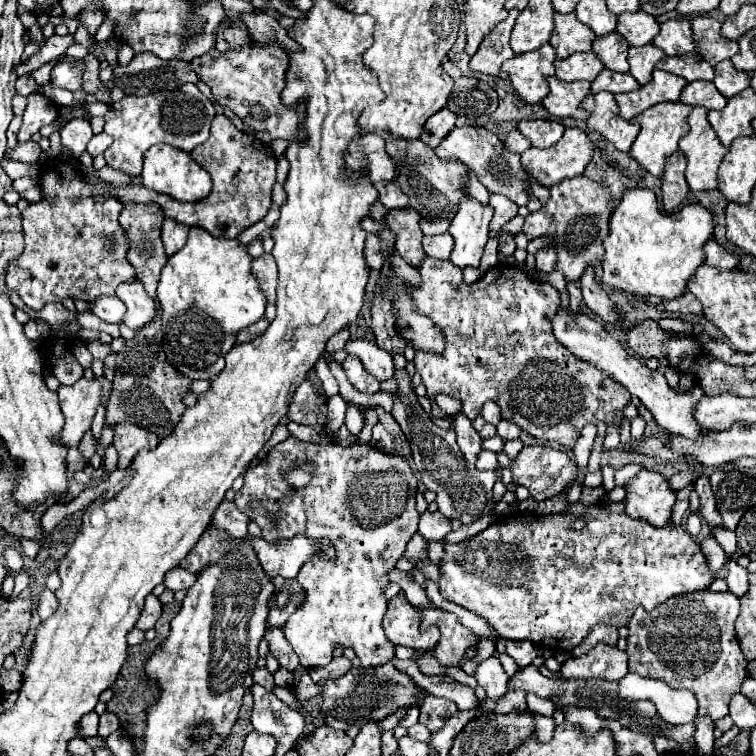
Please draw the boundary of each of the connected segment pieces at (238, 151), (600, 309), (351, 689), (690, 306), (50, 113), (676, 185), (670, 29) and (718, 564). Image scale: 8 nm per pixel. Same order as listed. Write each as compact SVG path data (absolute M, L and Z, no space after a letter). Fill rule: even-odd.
M222 114L212 120L210 138L190 152L194 156L194 160L200 162L200 166L212 176L212 182L214 182L212 192L206 198L198 200L196 204L184 204L178 200L172 200L166 194L150 192L144 186L128 186L128 188L120 188L120 190L126 200L160 206L160 210L164 212L166 218L172 218L180 224L202 226L216 238L218 236L236 238L248 226L260 222L266 216L270 202L272 202L272 198L270 198L272 186L276 182L276 156L262 142L246 142L250 138L254 138L254 136L250 136L246 132L238 132L234 128L234 124Z
M586 268L582 278L580 278L580 284L582 284L582 296L584 296L584 302L586 306L596 312L602 320L606 322L616 322L620 316L614 312L616 306L614 302L608 300L606 292L600 288L600 284L596 282L596 276L594 276L594 268Z
M384 664L378 668L352 668L346 676L338 680L322 680L312 682L306 668L294 672L294 694L298 700L310 700L322 694L322 710L326 714L326 726L334 730L348 730L350 726L362 728L370 720L384 720L386 716L394 714L402 706L418 706L420 702L414 700L416 684L404 672L396 670L392 664Z
M688 290L674 300L662 300L662 304L666 312L672 312L672 314L702 314L702 306L698 304L696 296Z
M40 92L28 96L28 104L24 110L24 122L18 132L18 142L28 142L42 126L54 122L58 118L58 106L50 98Z
M678 150L674 156L670 156L664 176L662 176L662 206L666 212L672 212L682 204L682 200L688 194L688 184L684 178L686 170L686 156Z
M674 18L660 24L658 36L652 40L654 46L664 50L668 56L684 56L694 52L692 28L688 18Z
M710 534L700 542L700 546L702 546L702 552L704 552L706 560L708 560L708 568L710 568L712 576L718 578L718 570L720 570L720 568L724 566L724 562L726 562L724 550L720 548L720 544L718 544Z

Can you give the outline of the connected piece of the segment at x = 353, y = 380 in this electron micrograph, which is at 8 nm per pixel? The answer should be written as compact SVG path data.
M346 356L346 360L342 362L342 368L350 380L350 384L360 390L360 392L366 392L366 394L376 394L380 390L380 382L376 376L372 376L364 366L362 362L356 358L356 356Z

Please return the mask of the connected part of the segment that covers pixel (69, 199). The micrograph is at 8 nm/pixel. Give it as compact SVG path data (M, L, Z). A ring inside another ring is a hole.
M56 158L46 160L46 164L40 166L40 174L42 174L40 188L44 200L40 200L38 204L30 204L22 212L26 248L22 256L8 266L6 274L8 290L16 290L28 308L40 310L46 302L60 302L62 298L72 298L72 300L82 298L86 302L92 302L104 294L114 296L120 284L136 282L138 280L136 270L126 256L128 238L122 226L118 224L118 214L122 210L122 204L116 198L104 194L108 192L106 188L96 188L86 184L72 164L64 164Z

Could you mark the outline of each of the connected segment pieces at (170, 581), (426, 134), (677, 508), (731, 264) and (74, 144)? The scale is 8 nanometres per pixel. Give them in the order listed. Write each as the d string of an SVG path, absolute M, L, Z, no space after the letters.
M180 566L174 568L174 570L170 570L170 572L166 574L166 578L164 578L164 586L166 586L168 590L172 590L172 592L188 590L194 582L196 582L196 574L188 572L188 570L180 568Z
M442 108L426 120L420 140L426 142L430 148L436 148L440 144L442 136L446 136L446 132L450 132L450 128L454 128L454 126L456 126L456 116L448 108Z
M689 500L677 501L672 510L671 522L675 525L681 525L686 509L689 508Z
M710 238L704 244L704 254L706 254L706 264L720 268L720 270L734 270L738 266L738 258L728 254L714 238Z
M72 118L60 130L60 136L62 136L62 146L70 150L74 160L80 160L80 156L86 152L86 144L90 142L90 138L94 134L92 134L90 122L86 118Z

